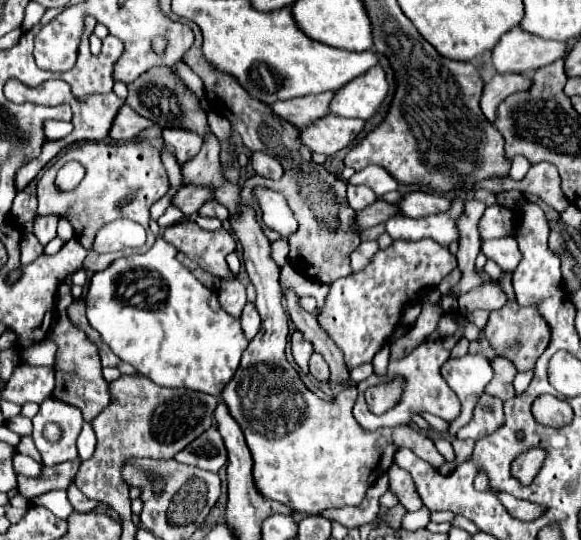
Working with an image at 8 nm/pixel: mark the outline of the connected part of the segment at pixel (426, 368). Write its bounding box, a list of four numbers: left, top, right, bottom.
[353,313,463,429]

